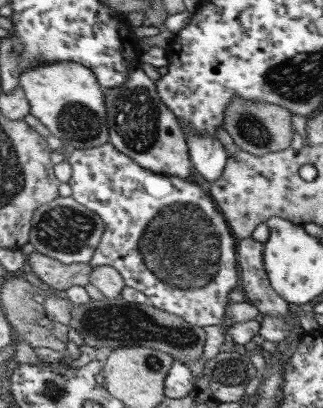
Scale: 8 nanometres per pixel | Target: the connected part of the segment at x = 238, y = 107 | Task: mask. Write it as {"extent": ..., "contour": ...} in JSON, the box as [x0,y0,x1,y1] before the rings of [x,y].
{"extent":[223,99,293,155],"contour":[[[235,99],[226,108],[223,128],[238,149],[252,155],[264,155],[288,148],[293,131],[291,113],[284,107],[245,102],[244,99]]]}

